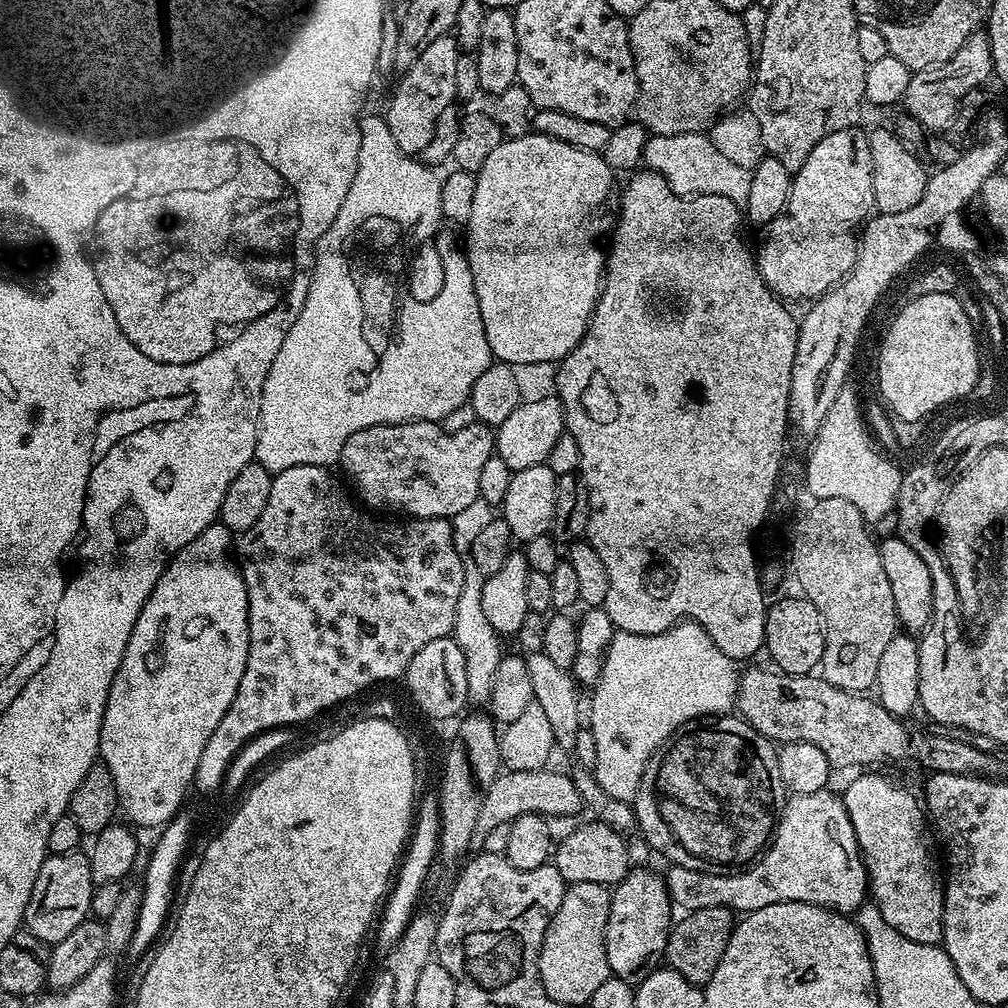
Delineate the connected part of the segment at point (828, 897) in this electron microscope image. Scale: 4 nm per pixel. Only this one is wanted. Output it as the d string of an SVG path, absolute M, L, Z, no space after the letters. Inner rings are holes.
M827 788L814 794L791 795L787 800L767 848L749 868L718 875L671 865L664 877L673 905L684 912L718 906L738 914L784 901L806 902L845 914L861 908L870 896L868 866L860 855L843 799Z

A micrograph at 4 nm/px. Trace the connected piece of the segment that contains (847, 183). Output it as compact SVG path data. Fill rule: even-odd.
M857 126L834 130L834 134L826 134L826 138L810 150L806 162L802 162L793 175L792 189L783 212L767 225L768 237L761 242L760 253L757 251L754 256L756 269L762 274L769 290L785 302L815 301L835 288L856 265L858 229L869 219L875 205L869 133L862 129Z

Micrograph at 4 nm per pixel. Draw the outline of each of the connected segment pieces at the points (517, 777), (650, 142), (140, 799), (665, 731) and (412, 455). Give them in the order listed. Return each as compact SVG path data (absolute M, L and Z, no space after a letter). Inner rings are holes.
M504 770L490 782L489 789L482 798L481 810L478 813L477 826L481 833L490 833L496 827L505 827L525 816L535 812L537 816L553 818L552 816L576 816L585 807L583 798L569 773L550 772L551 770Z
M687 132L678 135L649 135L643 150L643 163L651 167L671 186L673 192L685 198L695 195L715 195L730 198L737 207L745 207L750 194L751 169L735 165L724 157L711 137L702 132Z
M217 522L202 530L194 542L172 558L150 598L146 598L130 642L126 642L118 674L114 674L102 718L99 759L110 770L110 778L114 778L119 811L123 815L125 812L137 829L163 829L181 811L180 803L196 778L198 758L202 758L210 734L218 730L218 722L222 722L230 702L234 702L234 694L238 694L246 670L250 630L244 574L231 556L233 533Z
M681 622L660 634L630 634L616 630L604 655L600 678L591 689L592 748L596 751L594 773L598 786L610 798L635 801L642 774L660 745L692 720L727 713L736 703L737 679L737 661L722 654L700 624Z
M411 420L405 424L379 424L378 426L370 426L366 430L358 430L358 434L350 434L350 438L346 438L346 446L342 446L342 454L340 455L339 467L344 467L344 472L348 475L348 480L352 483L351 491L360 495L359 503L365 509L376 510L372 508L389 508L389 513L403 514L408 518L417 520L442 520L450 518L454 514L458 514L458 510L466 510L466 506L470 506L470 502L478 499L476 483L479 480L479 474L486 460L494 455L494 432L489 425L479 422L471 422L465 428L460 428L457 432L443 432L439 423L430 420Z

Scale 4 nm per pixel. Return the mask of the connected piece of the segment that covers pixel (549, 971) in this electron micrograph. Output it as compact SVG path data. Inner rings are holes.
M578 882L565 887L562 906L558 906L558 914L550 918L550 926L546 926L538 958L542 986L554 1002L562 1002L565 1006L587 1005L594 990L598 990L598 986L612 975L610 962L606 962L604 941L611 901L612 893L606 884Z

